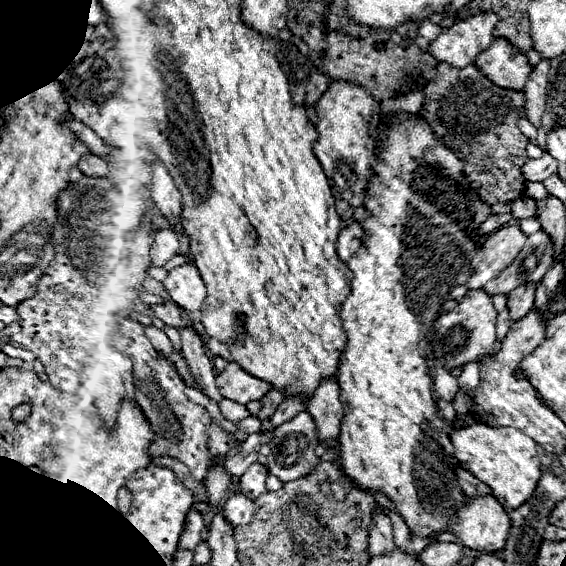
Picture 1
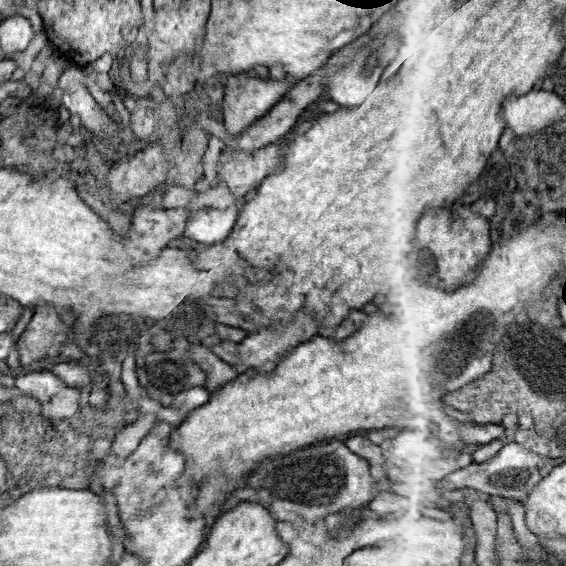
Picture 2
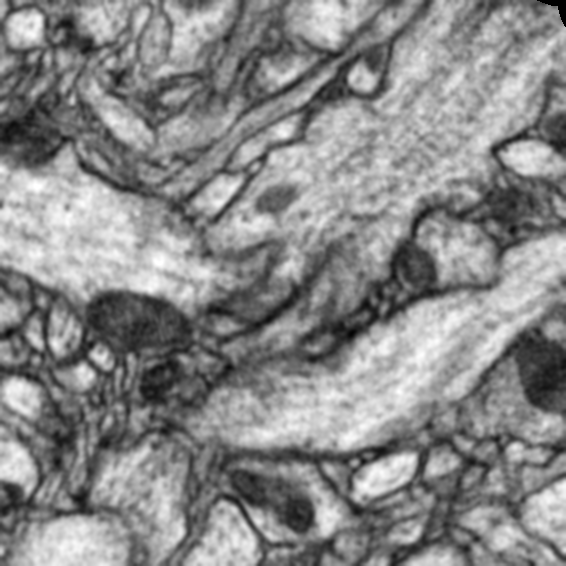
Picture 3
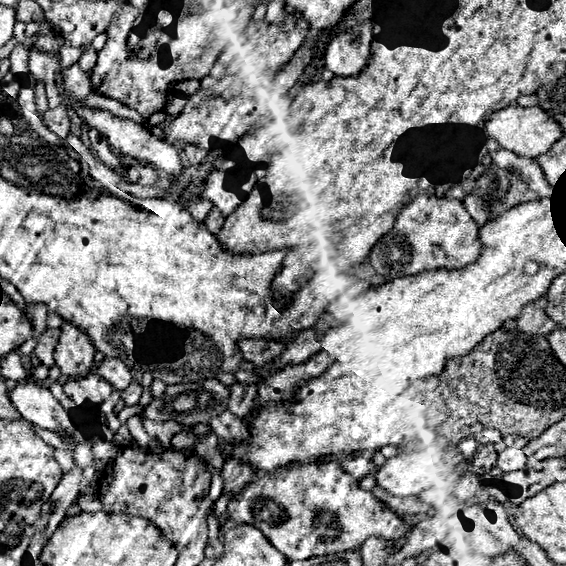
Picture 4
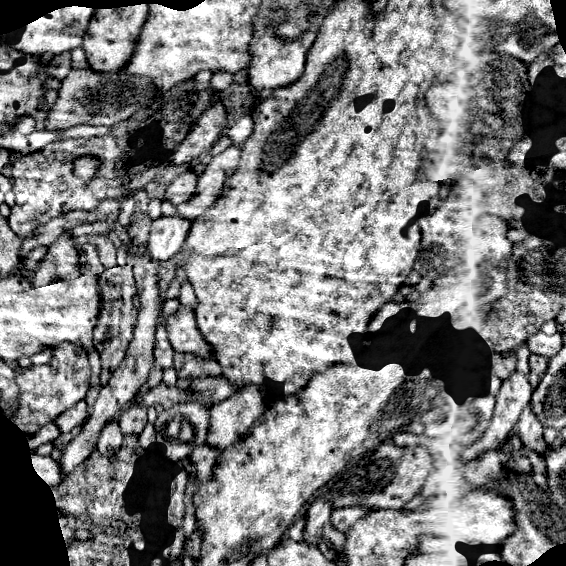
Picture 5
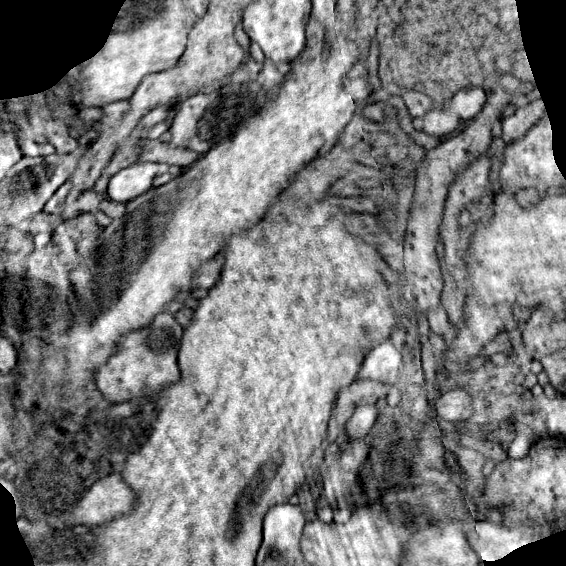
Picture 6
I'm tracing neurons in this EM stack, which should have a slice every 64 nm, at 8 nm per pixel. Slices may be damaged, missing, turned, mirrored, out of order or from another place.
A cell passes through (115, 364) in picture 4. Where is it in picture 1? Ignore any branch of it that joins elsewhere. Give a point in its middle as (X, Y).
(253, 481)

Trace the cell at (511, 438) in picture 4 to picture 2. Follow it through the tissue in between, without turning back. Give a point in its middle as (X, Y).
(531, 439)

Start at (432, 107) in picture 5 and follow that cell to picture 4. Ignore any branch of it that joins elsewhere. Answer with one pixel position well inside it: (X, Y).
(529, 132)

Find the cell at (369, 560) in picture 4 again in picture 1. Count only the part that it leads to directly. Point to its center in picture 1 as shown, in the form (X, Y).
(521, 298)

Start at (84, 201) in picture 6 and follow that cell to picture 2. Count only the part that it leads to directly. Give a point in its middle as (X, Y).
(474, 434)

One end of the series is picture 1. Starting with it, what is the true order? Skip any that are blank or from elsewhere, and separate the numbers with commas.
1, 5, 6, 2, 3, 4

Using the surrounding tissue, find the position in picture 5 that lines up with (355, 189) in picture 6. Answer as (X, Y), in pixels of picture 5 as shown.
(215, 384)

